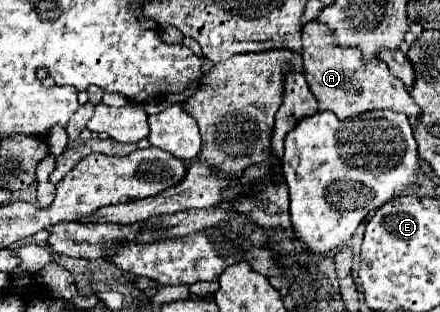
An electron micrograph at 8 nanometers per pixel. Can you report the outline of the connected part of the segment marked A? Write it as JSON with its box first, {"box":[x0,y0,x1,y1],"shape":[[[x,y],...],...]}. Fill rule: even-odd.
{"box":[302,22,420,120],"shape":[[[308,22],[302,32],[304,40],[304,74],[314,98],[320,104],[320,110],[334,112],[340,120],[370,112],[370,110],[398,110],[404,112],[410,120],[416,120],[420,114],[418,104],[410,96],[402,80],[392,76],[386,62],[378,56],[364,62],[364,54],[358,48],[340,48],[334,32],[326,24]]]}

